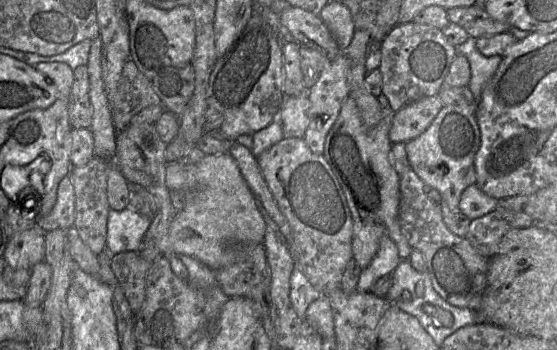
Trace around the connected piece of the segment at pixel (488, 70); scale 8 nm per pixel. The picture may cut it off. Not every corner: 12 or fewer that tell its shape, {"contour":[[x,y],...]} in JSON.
{"contour":[[471,36],[457,46],[469,60],[468,86],[479,101],[502,56],[484,56]]}

